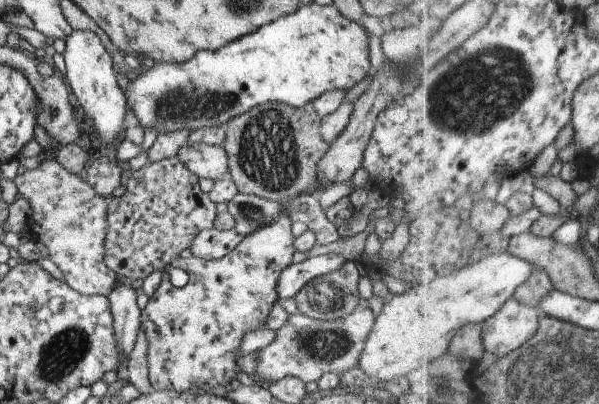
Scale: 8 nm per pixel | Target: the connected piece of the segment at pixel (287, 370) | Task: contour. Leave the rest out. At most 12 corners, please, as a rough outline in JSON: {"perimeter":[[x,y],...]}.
{"perimeter":[[289,315],[258,348],[258,384],[357,367],[375,316]]}

